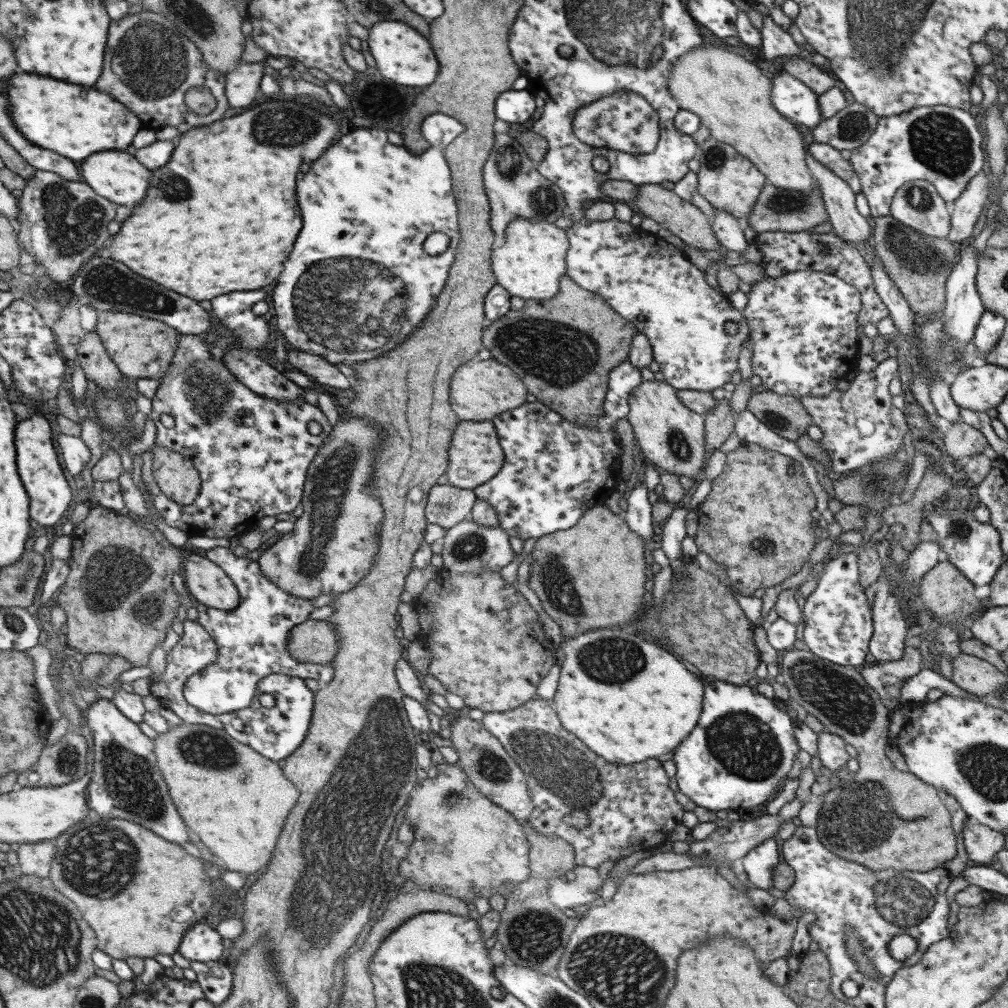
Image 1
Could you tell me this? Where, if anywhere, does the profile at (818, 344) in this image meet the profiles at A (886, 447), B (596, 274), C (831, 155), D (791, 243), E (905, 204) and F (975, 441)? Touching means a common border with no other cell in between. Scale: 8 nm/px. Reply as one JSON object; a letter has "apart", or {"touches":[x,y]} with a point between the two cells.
{"A":{"touches":[815,395]},"B":{"touches":[745,322]},"C":"apart","D":{"touches":[829,274]},"E":"apart","F":"apart"}

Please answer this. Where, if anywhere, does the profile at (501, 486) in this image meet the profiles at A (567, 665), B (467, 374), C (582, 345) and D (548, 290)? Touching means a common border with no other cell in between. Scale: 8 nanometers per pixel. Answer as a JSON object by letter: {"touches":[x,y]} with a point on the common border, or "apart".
{"A":"apart","B":{"touches":[507,410]},"C":{"touches":[601,402]},"D":"apart"}

